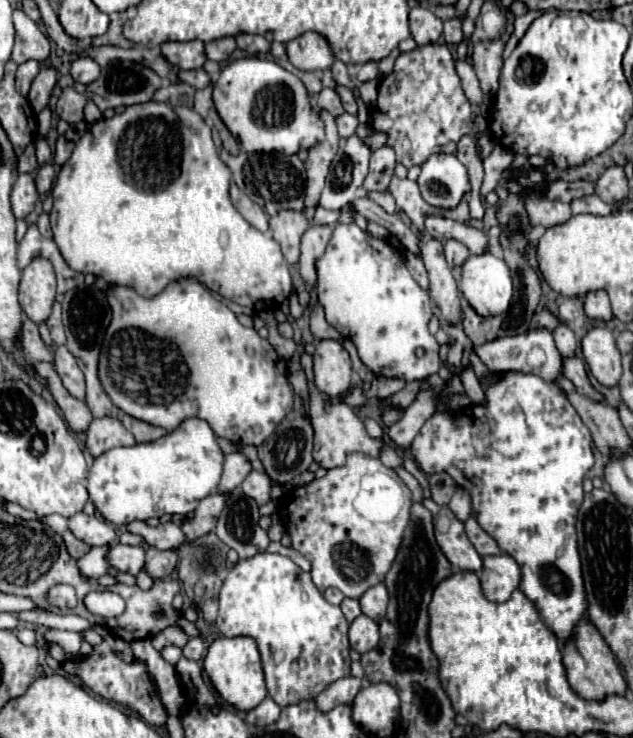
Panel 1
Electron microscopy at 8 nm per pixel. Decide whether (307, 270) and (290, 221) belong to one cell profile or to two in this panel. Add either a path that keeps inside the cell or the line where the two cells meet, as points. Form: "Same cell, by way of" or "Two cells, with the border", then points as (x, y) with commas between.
Two cells, with the border (297, 266), (301, 254), (301, 237), (304, 235), (304, 232), (309, 228), (309, 223), (311, 221)

